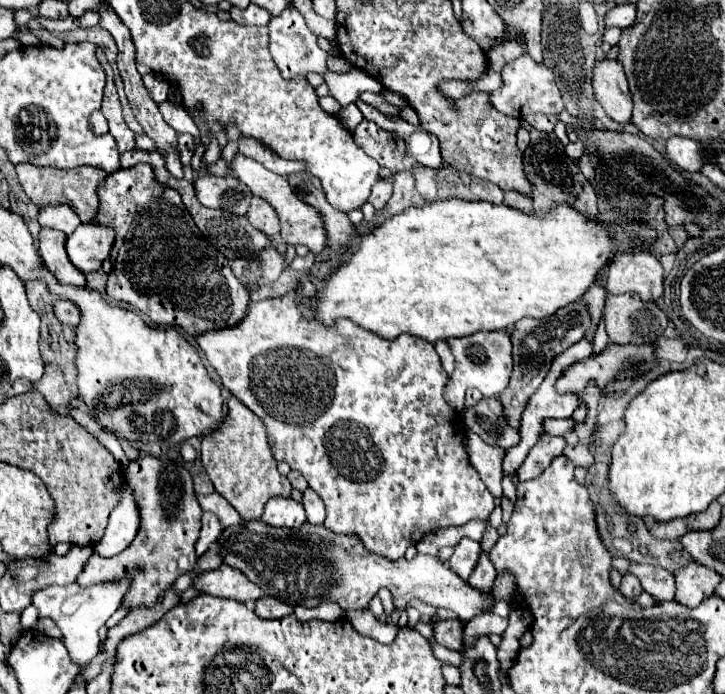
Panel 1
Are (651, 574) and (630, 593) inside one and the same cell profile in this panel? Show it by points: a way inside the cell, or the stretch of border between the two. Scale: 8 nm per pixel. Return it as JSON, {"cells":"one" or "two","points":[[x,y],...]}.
{"cells":"two","points":[[628,572],[635,575],[636,580],[639,580],[640,586],[643,588],[643,591]]}

